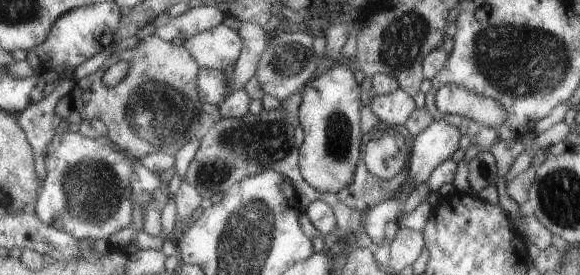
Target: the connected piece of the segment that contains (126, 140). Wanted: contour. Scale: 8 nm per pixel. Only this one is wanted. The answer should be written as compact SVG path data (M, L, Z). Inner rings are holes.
M153 34L139 40L134 48L118 50L118 52L111 54L98 72L77 81L70 94L73 110L80 115L82 120L91 118L101 120L107 127L110 140L134 158L142 159L150 153L176 156L180 149L192 140L192 137L201 139L204 136L205 128L198 126L200 108L202 108L203 103L198 92L200 70L202 67L183 44L176 45ZM122 60L130 64L127 75L115 86L106 86L104 84L106 70Z

